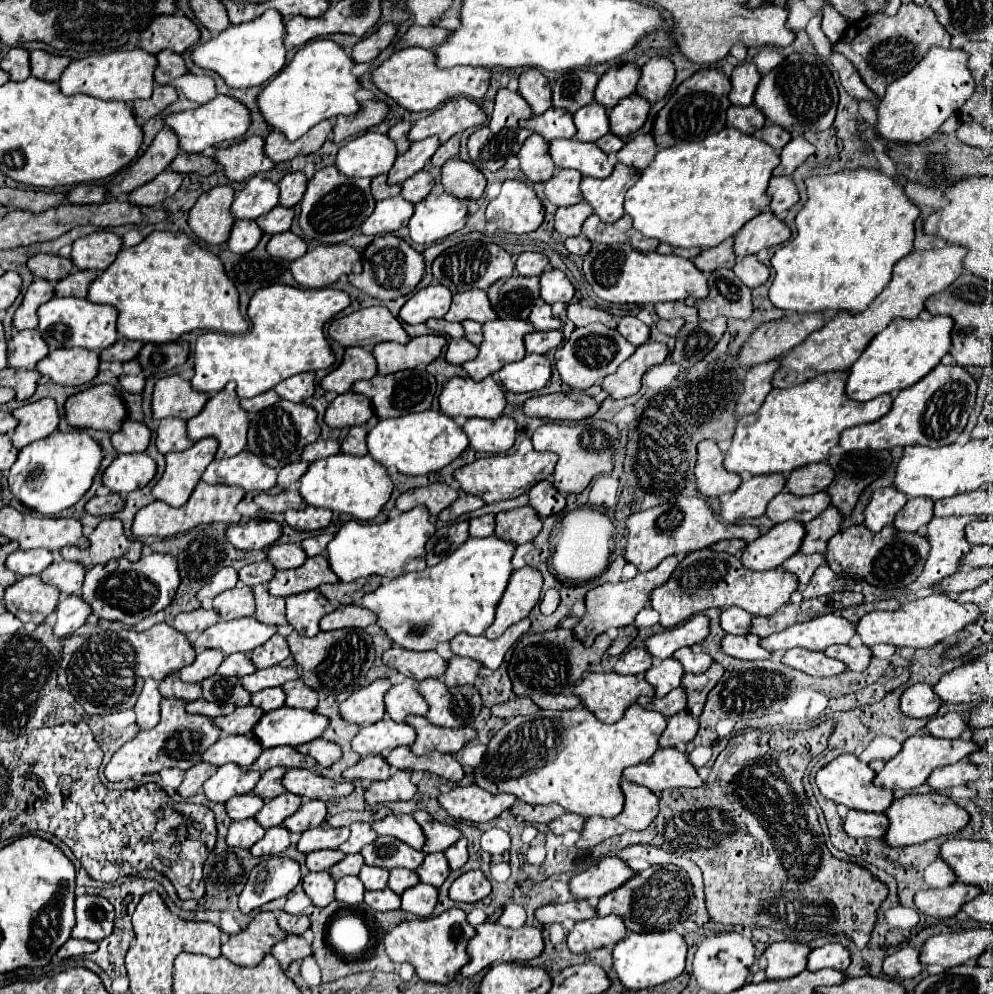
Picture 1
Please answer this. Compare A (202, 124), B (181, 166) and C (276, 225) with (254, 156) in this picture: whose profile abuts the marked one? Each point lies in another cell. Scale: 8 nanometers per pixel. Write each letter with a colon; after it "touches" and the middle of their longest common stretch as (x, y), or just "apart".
A: touches (233, 141)
B: touches (217, 162)
C: apart

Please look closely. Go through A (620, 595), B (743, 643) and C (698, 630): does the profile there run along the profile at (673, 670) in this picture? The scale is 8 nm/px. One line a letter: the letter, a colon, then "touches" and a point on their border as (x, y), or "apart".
A: apart
B: apart
C: touches (664, 658)

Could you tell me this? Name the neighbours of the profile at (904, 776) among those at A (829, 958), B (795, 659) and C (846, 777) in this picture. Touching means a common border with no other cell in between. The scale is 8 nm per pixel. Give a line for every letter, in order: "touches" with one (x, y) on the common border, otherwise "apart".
A: apart
B: apart
C: touches (878, 786)

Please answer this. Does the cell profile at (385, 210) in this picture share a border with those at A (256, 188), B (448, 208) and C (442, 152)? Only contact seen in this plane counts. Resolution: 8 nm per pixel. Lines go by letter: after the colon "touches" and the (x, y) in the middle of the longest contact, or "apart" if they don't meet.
A: apart
B: touches (411, 215)
C: apart

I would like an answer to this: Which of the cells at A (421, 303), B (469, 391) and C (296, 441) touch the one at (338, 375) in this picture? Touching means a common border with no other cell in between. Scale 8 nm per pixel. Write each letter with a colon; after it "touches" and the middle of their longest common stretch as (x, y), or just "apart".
A: apart
B: apart
C: apart

